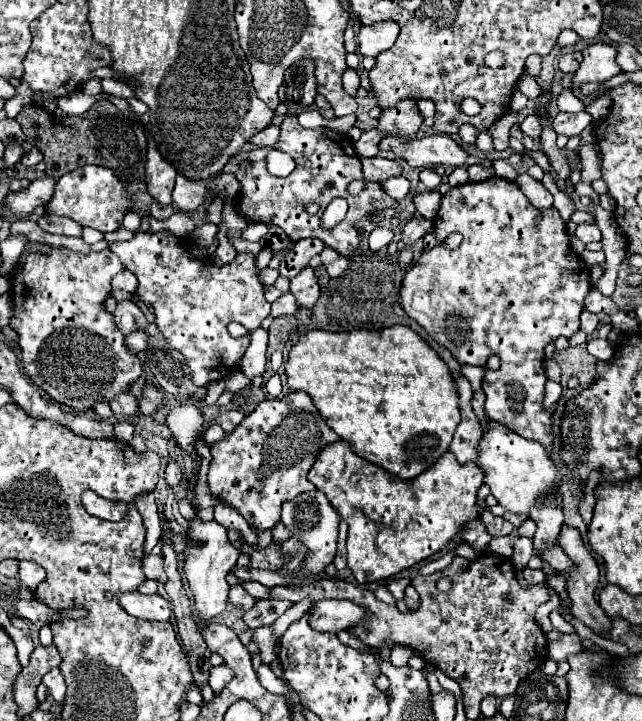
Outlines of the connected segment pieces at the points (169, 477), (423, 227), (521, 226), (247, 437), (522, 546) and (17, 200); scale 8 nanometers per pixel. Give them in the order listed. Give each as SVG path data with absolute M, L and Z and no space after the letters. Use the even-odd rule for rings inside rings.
M168 462L168 466L166 466L166 482L170 486L178 486L182 482L182 470L180 470L180 466L176 462Z
M410 220L400 234L400 246L412 246L416 240L420 240L424 234L432 232L432 222L430 220Z
M498 176L456 186L444 194L442 206L434 218L434 234L438 242L442 242L452 232L464 236L462 244L456 250L446 250L442 246L424 248L402 280L400 304L404 312L440 346L448 348L460 364L486 366L488 358L496 354L500 358L500 368L486 374L482 384L486 394L486 414L516 434L538 440L550 452L552 418L542 408L546 382L544 348L560 336L570 338L578 332L584 296L590 290L590 270L586 262L570 250L566 224L562 222L560 212L556 208L536 210L514 182ZM538 214L542 214L540 222L536 222Z
M288 392L276 400L262 400L252 414L248 414L224 440L214 442L212 448L212 462L208 470L208 488L212 496L236 508L246 522L256 530L270 530L280 520L280 506L282 502L298 496L300 492L314 490L314 484L306 478L308 470L316 462L318 454L330 444L340 440L334 430L328 428L326 420L320 416L318 408L314 406L312 398L306 392Z
M518 538L514 542L514 554L512 554L512 564L516 570L524 568L528 564L528 560L534 556L534 546L530 538Z
M38 178L22 192L8 192L4 196L4 206L12 212L12 216L28 218L34 212L34 208L44 206L50 200L54 184L56 182L52 178Z

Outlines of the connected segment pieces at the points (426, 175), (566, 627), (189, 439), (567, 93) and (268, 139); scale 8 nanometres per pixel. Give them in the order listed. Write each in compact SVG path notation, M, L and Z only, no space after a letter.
M426 168L426 170L420 172L420 180L422 180L422 184L424 184L428 190L434 190L434 188L440 186L440 180L442 180L442 178L440 178L432 168Z
M557 610L552 611L549 617L554 628L562 634L571 634L574 632L573 626L566 622Z
M186 404L186 406L176 406L176 408L168 414L166 424L168 424L168 428L172 430L172 434L174 434L176 442L178 442L178 446L182 446L182 448L186 448L188 452L196 454L196 452L194 452L194 442L196 442L198 438L202 438L202 436L200 436L200 428L202 428L202 424L204 424L200 410L196 410L196 408L190 406L190 404Z
M562 90L562 94L558 96L558 108L560 110L566 110L566 112L580 112L580 110L584 110L586 108L586 104L578 98L578 96L574 96L574 92L572 90Z
M270 124L268 128L264 128L264 132L258 132L256 136L252 136L252 142L256 146L268 146L268 148L274 148L278 140L280 140L280 126L276 124Z

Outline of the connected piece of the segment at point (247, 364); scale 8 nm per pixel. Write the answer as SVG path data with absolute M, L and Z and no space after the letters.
M258 328L256 332L252 332L250 336L250 346L242 358L242 374L248 380L254 380L258 374L264 372L266 366L266 344L268 344L268 332L264 328Z

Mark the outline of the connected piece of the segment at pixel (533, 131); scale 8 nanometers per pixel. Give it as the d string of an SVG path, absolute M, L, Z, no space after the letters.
M532 112L530 116L526 116L526 120L522 122L522 132L528 134L528 136L532 136L536 140L540 136L540 132L542 132L542 118L536 112Z

